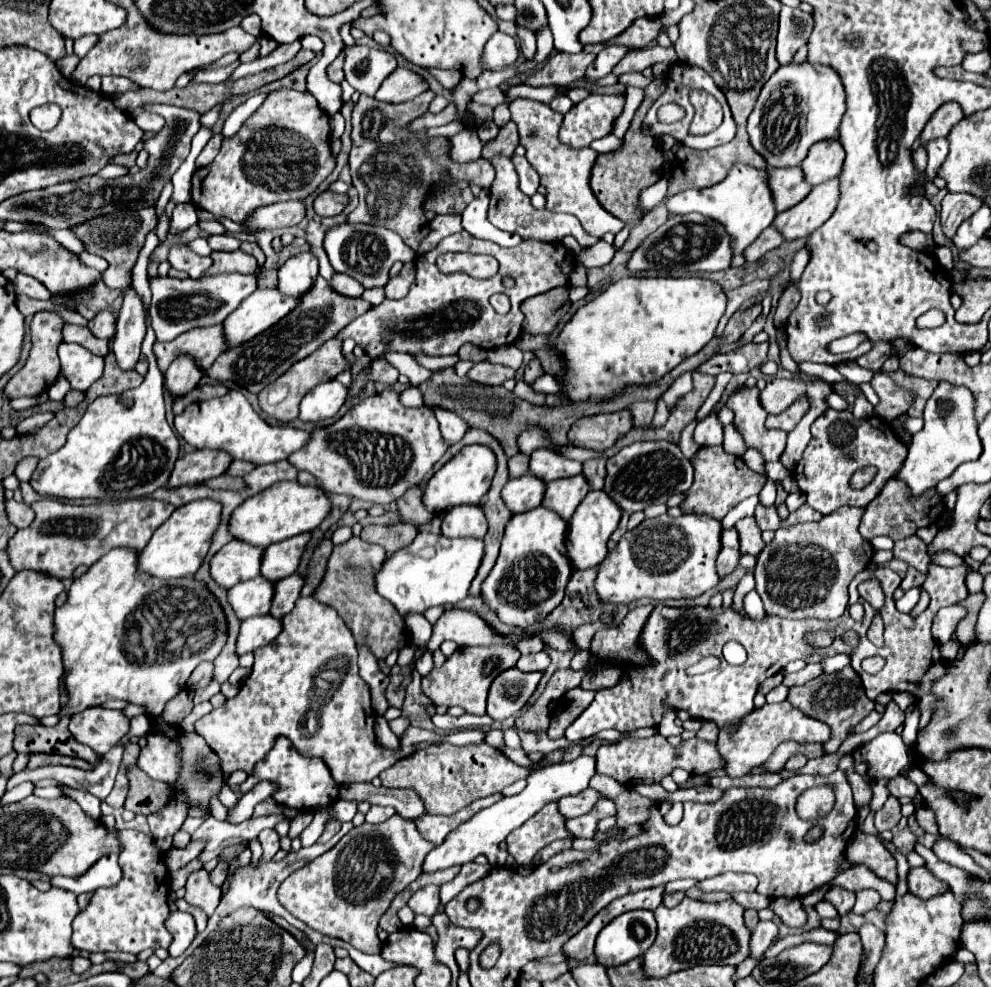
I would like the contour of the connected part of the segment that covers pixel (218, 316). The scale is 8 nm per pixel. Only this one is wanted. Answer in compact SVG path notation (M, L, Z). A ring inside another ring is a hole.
M216 274L204 278L170 278L170 276L154 276L148 278L152 290L150 304L150 320L152 330L156 332L158 342L170 342L176 336L204 326L216 326L226 320L230 312L234 312L244 298L248 298L256 290L254 274Z

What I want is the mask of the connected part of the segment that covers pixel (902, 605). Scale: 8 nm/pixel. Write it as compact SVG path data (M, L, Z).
M916 586L916 588L910 588L910 590L896 602L896 608L898 608L900 612L910 612L910 610L916 606L918 600L920 600L920 588Z

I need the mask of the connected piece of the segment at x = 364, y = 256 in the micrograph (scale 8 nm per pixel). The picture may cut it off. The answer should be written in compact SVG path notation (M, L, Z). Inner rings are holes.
M338 224L328 230L324 240L324 250L330 258L330 264L336 272L348 274L364 284L364 288L386 284L388 270L394 262L404 262L404 258L414 258L414 250L408 246L400 248L386 248L386 240L374 240L374 226L372 224ZM402 258L402 260L400 260ZM374 262L374 266L372 266Z

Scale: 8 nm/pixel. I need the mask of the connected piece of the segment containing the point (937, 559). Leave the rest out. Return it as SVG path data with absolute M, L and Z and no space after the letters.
M950 551L938 552L938 554L935 554L932 557L932 562L946 567L953 567L955 566L955 563L963 563L970 570L963 557L960 557Z

